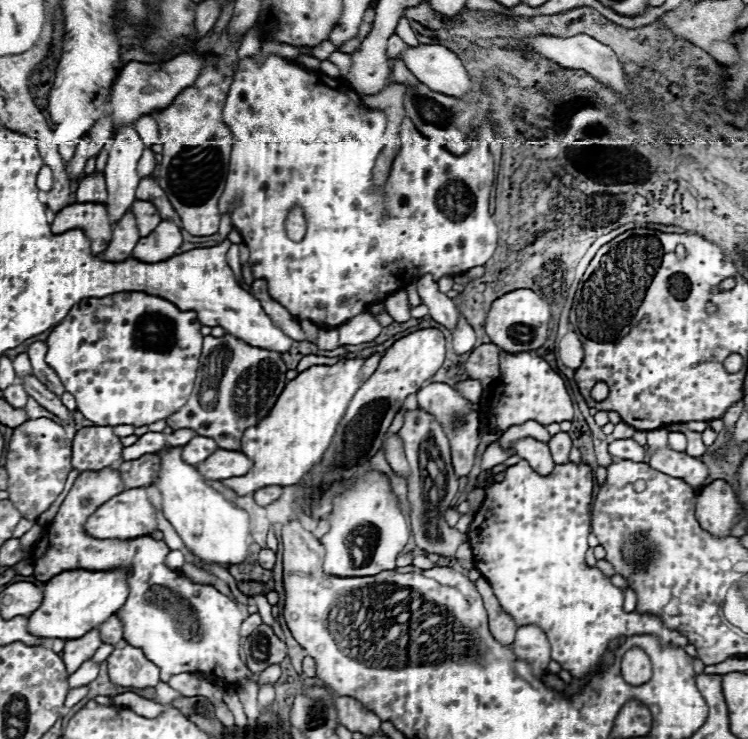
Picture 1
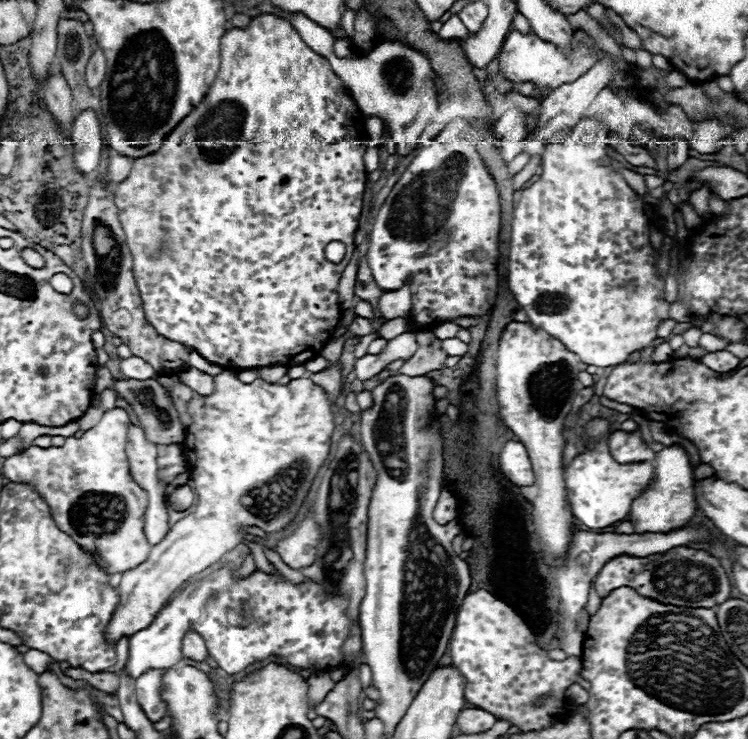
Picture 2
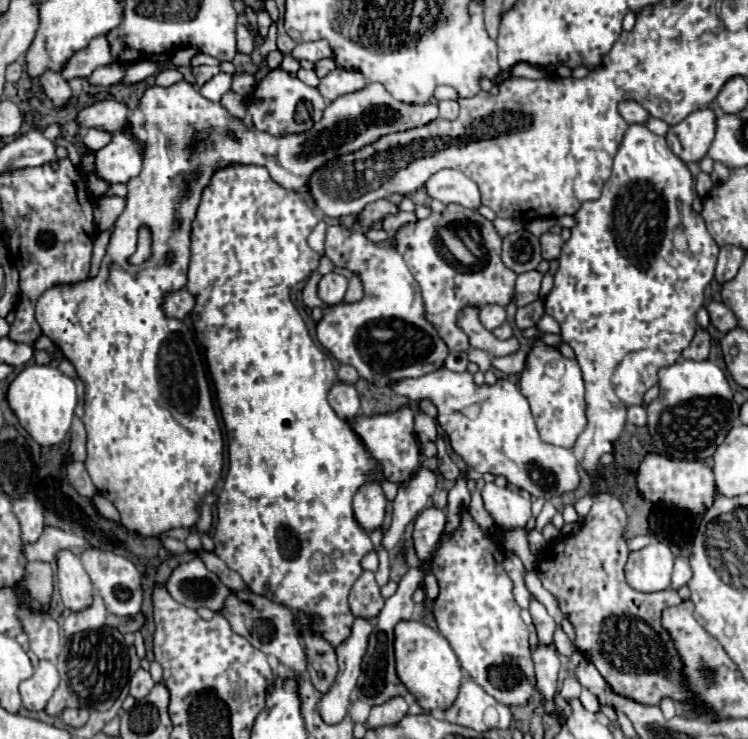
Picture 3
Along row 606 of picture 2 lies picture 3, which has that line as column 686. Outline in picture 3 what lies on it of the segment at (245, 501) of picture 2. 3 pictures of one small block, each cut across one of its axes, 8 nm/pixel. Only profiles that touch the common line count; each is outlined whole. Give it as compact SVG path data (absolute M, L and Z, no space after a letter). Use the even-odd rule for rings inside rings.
M700 108L686 116L682 122L670 126L666 140L672 152L684 162L702 160L714 140L716 112L712 108Z

